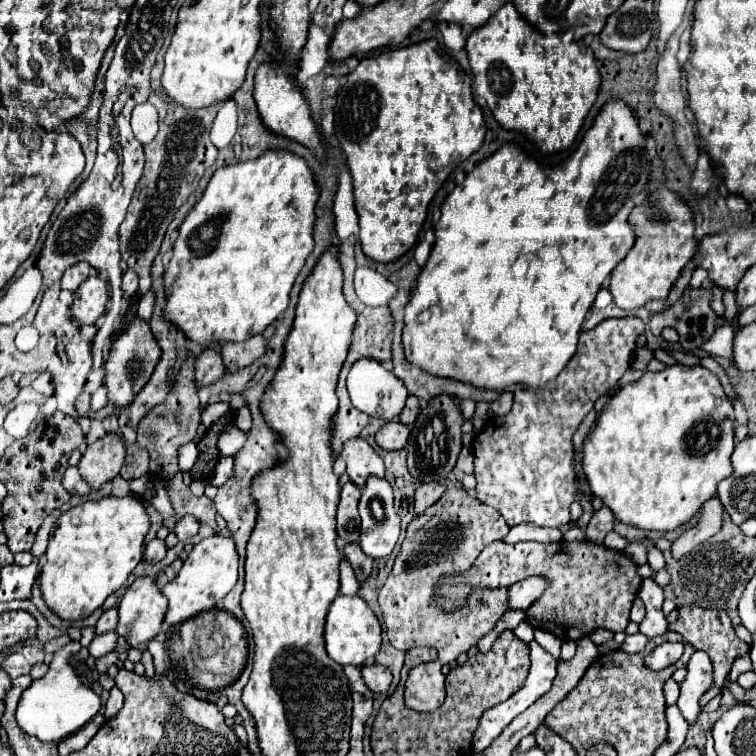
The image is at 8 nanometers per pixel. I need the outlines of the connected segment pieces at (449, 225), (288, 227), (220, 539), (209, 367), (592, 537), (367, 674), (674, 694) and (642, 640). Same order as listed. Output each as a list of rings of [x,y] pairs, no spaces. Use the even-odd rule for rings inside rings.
[[[612,99],[604,105],[594,125],[586,131],[584,139],[576,147],[576,151],[564,161],[562,167],[544,167],[528,157],[516,145],[504,145],[486,161],[476,165],[476,169],[466,175],[464,183],[458,185],[442,205],[442,217],[434,227],[436,241],[432,253],[420,271],[420,281],[412,291],[412,301],[408,301],[404,309],[404,331],[402,331],[402,347],[404,355],[410,363],[432,373],[436,377],[448,377],[460,383],[470,383],[478,389],[496,389],[508,391],[512,385],[522,385],[524,389],[538,389],[546,381],[554,379],[566,363],[574,357],[578,347],[578,335],[582,321],[592,307],[596,293],[602,289],[604,279],[612,273],[612,269],[628,255],[634,245],[634,231],[628,223],[628,215],[634,209],[634,195],[644,189],[648,183],[650,161],[644,157],[644,151],[638,151],[638,139],[642,139],[642,131],[634,113],[620,99]]]
[[[268,151],[268,153],[264,153],[262,157],[258,157],[254,161],[244,161],[244,163],[238,163],[238,165],[218,169],[212,175],[202,199],[192,207],[192,211],[188,213],[188,217],[184,219],[184,223],[178,229],[178,239],[174,243],[174,255],[172,255],[170,263],[168,263],[168,269],[164,271],[166,307],[162,311],[162,317],[166,321],[170,321],[172,325],[176,325],[186,335],[186,339],[190,339],[190,341],[194,341],[194,343],[198,343],[202,347],[206,347],[210,343],[246,341],[246,337],[262,333],[288,307],[288,295],[290,295],[290,289],[294,285],[294,279],[300,273],[300,269],[304,267],[306,257],[314,249],[312,229],[314,229],[314,221],[316,221],[316,215],[314,215],[316,201],[318,201],[318,187],[314,183],[312,171],[308,169],[308,165],[306,165],[306,161],[302,157],[298,157],[298,155],[290,153],[290,151]]]
[[[212,535],[202,539],[200,543],[194,545],[178,575],[160,589],[162,595],[168,599],[168,611],[164,621],[176,627],[200,611],[214,609],[232,591],[236,579],[238,579],[238,553],[234,547],[234,539],[224,535]]]
[[[206,349],[206,351],[196,359],[194,369],[196,369],[194,381],[196,381],[198,387],[212,385],[212,383],[216,383],[216,381],[226,373],[220,353],[214,351],[214,349]]]
[[[608,507],[598,509],[598,511],[592,515],[592,519],[590,519],[588,527],[586,527],[586,539],[588,539],[588,541],[594,541],[594,543],[602,543],[604,537],[606,537],[606,533],[612,531],[614,521],[616,521],[616,519],[614,519],[614,515],[608,511]]]
[[[376,663],[362,667],[362,677],[364,677],[368,689],[374,693],[386,693],[392,683],[390,669],[384,665],[376,665]]]
[[[668,679],[668,681],[666,681],[666,687],[664,687],[666,703],[668,703],[668,705],[676,703],[676,701],[678,701],[678,693],[680,693],[680,687],[678,687],[678,683],[676,683],[674,679]]]
[[[636,633],[636,635],[628,635],[624,639],[624,643],[620,645],[620,651],[624,653],[640,653],[648,643],[648,637],[642,635],[642,633]]]

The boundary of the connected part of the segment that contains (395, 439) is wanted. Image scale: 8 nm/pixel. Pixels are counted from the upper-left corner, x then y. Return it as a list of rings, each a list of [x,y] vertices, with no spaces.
[[[388,421],[376,433],[376,443],[378,443],[378,447],[382,447],[386,451],[398,451],[398,449],[404,449],[408,435],[410,435],[410,429],[406,425],[402,425],[400,421]]]

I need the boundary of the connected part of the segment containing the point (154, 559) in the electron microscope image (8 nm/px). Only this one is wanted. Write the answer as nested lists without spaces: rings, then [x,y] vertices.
[[[154,539],[154,541],[150,541],[150,543],[146,545],[146,549],[144,549],[144,561],[146,561],[146,563],[158,563],[158,561],[164,559],[166,551],[168,551],[166,543],[164,543],[162,539]]]

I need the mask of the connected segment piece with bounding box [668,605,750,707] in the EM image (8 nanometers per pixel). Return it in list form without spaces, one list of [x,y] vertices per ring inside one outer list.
[[[684,605],[684,607],[678,607],[678,619],[674,623],[668,625],[668,631],[676,631],[682,635],[682,641],[684,643],[690,643],[694,645],[696,649],[700,651],[706,651],[712,659],[712,665],[714,665],[714,685],[702,695],[700,699],[700,705],[708,705],[708,701],[712,701],[716,695],[722,695],[722,689],[724,689],[724,677],[728,675],[734,659],[738,655],[744,655],[748,653],[748,645],[744,641],[740,641],[736,637],[736,631],[730,623],[730,617],[726,611],[716,611],[716,609],[702,609],[698,605]]]

